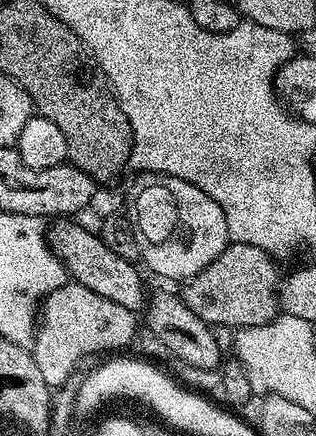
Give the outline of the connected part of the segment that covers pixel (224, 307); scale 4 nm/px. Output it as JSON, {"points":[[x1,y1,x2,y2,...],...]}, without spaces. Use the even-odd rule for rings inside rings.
{"points":[[231,241,197,275,182,286,183,301,202,321,214,327,224,325,234,331,250,325,267,324,277,316,277,290,281,272,276,258,249,243]]}

